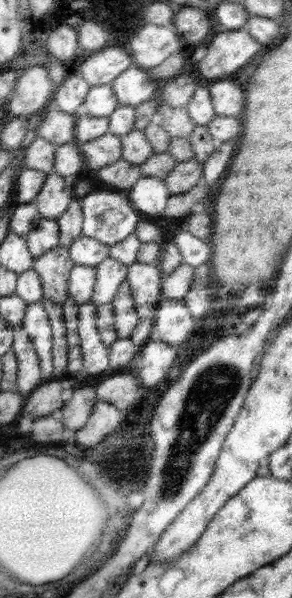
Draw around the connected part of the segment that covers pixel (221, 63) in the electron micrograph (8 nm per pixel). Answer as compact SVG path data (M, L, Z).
M247 30L216 33L208 44L208 54L198 63L198 72L204 78L220 78L224 74L232 74L248 64L260 50L262 46Z

